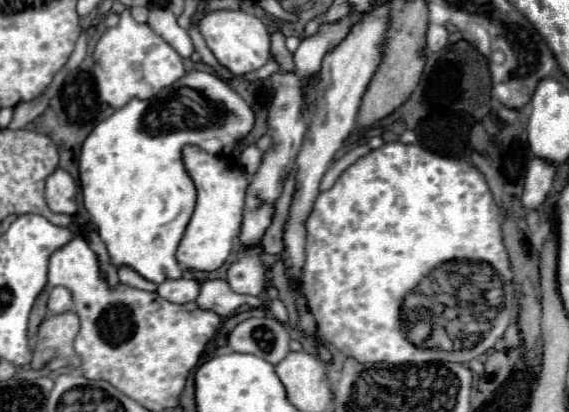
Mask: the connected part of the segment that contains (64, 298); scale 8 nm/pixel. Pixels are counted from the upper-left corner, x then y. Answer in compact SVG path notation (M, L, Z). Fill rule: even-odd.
M55 287L49 291L49 301L47 301L49 315L71 311L71 307L73 307L73 301L71 301L69 291L65 291L65 287Z

